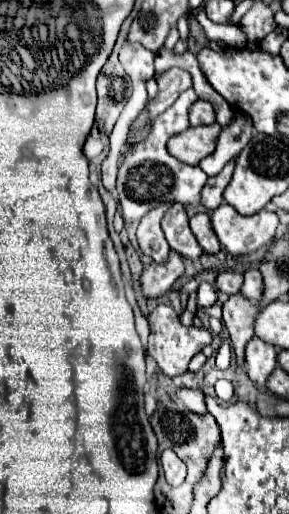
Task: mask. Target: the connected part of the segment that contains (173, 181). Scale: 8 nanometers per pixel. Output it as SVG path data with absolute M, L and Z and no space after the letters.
M192 90L182 92L180 98L160 116L150 118L148 110L142 110L140 116L136 118L136 122L132 124L132 128L136 128L136 130L148 128L148 134L142 140L138 140L136 144L132 144L132 148L124 150L122 164L118 168L116 192L120 198L120 206L122 206L122 216L128 224L140 220L146 212L150 212L152 208L156 208L158 204L164 204L164 202L170 202L170 204L178 202L182 206L200 206L200 192L202 192L208 176L202 172L202 168L188 166L188 164L182 164L180 160L174 160L166 150L166 142L174 134L180 134L190 126L188 108L196 100L198 100L198 96Z

